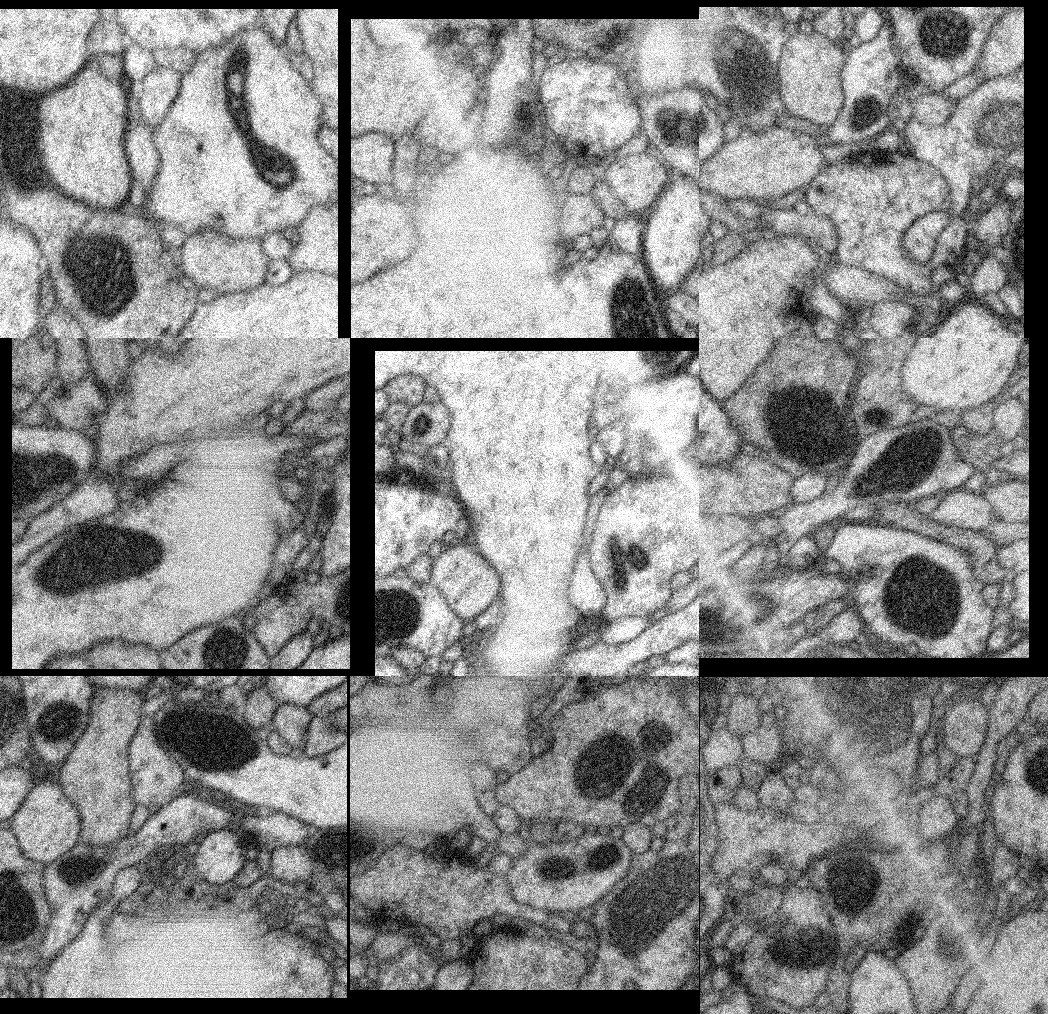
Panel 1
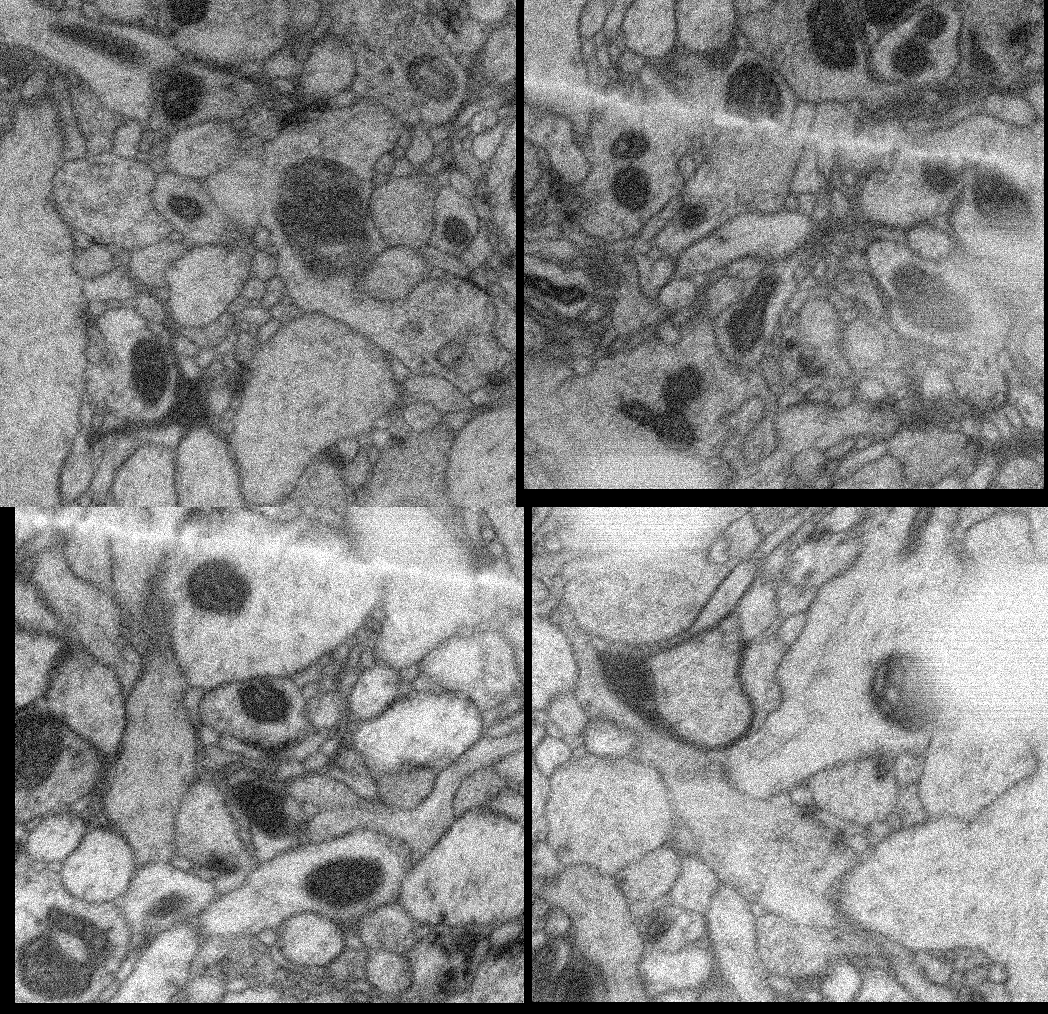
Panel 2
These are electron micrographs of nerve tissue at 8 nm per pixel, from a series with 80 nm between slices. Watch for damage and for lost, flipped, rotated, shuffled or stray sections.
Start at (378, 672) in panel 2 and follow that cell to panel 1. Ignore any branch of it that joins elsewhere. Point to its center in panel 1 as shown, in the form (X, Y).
(297, 651)

